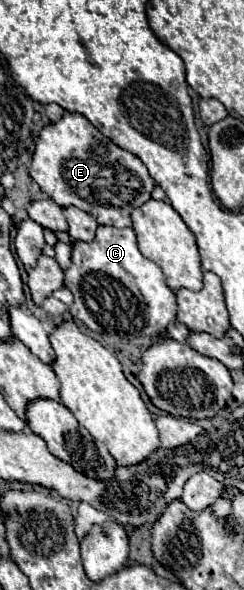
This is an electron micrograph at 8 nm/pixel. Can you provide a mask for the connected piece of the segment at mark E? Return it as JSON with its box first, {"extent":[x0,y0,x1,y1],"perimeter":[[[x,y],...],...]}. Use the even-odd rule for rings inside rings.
{"extent":[30,113,156,227],"perimeter":[[[64,113],[58,123],[50,123],[40,131],[30,177],[60,207],[76,205],[100,225],[112,227],[132,227],[130,213],[150,199],[156,185],[136,155],[120,149],[80,113]]]}

